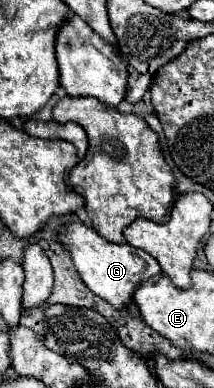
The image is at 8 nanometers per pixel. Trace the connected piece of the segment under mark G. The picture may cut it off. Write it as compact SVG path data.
M72 223L60 229L60 241L70 251L72 261L86 287L106 299L114 309L126 309L132 303L132 295L142 285L142 281L162 273L160 265L146 251L130 247L128 243L114 245L102 239L92 227L86 227L84 223Z

